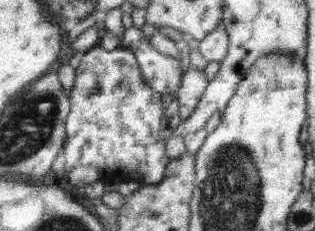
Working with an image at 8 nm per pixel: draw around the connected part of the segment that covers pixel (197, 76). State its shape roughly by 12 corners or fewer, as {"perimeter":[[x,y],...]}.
{"perimeter":[[188,67],[177,92],[181,120],[200,106],[209,83]]}

